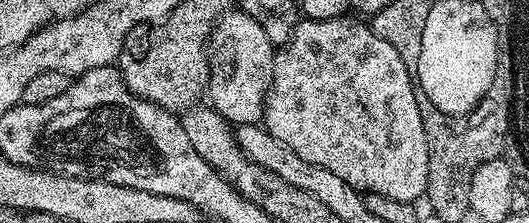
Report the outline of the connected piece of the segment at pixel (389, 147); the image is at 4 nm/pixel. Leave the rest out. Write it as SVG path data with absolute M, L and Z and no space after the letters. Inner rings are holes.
M303 17L296 22L291 39L282 44L275 52L271 87L265 96L262 122L265 124L267 132L274 139L286 145L293 153L297 153L297 157L301 157L306 163L321 165L321 169L329 169L329 173L337 173L337 177L341 177L341 181L345 181L356 191L368 195L393 197L393 201L414 204L415 199L422 200L426 196L427 182L429 181L429 145L425 137L425 125L421 121L421 109L417 105L415 84L411 81L411 74L405 61L401 61L401 53L397 53L397 49L393 49L393 45L389 45L387 41L371 30L366 22L358 23L357 20L351 18L308 19Z

